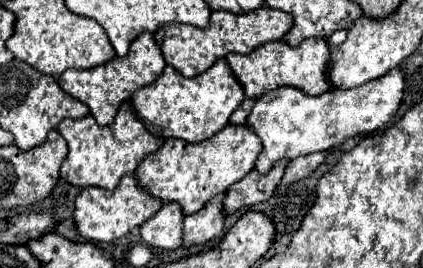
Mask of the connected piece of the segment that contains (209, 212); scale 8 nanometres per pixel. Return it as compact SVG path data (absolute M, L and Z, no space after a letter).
M225 194L215 196L199 212L185 216L183 220L185 222L185 234L183 234L185 246L205 244L223 232L223 224L225 224L223 200L225 200Z

